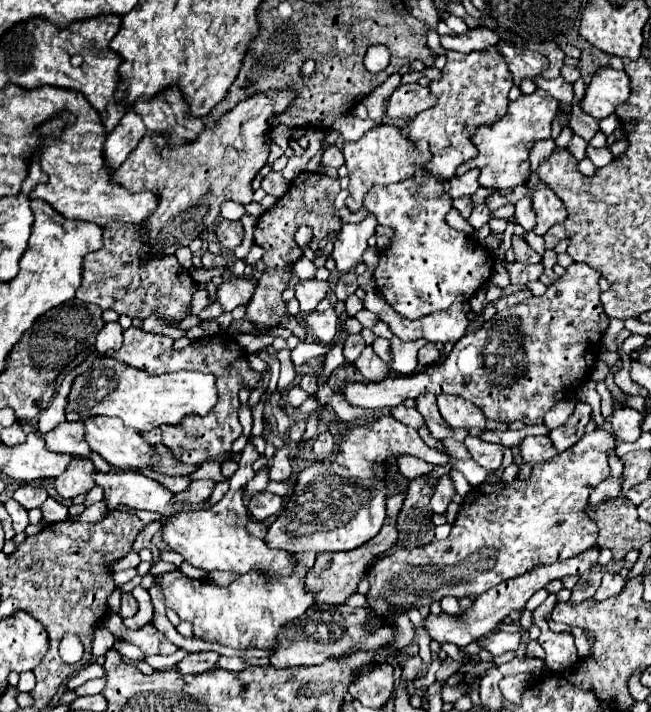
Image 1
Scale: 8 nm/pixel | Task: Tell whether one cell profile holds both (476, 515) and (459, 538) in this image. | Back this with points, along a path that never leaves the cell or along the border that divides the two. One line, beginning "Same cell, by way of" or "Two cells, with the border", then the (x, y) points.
Same cell, by way of (470, 537)

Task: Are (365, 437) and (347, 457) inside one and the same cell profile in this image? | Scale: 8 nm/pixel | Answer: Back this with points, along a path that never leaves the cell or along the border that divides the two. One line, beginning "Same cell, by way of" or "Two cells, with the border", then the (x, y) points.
Same cell, by way of (358, 447)

